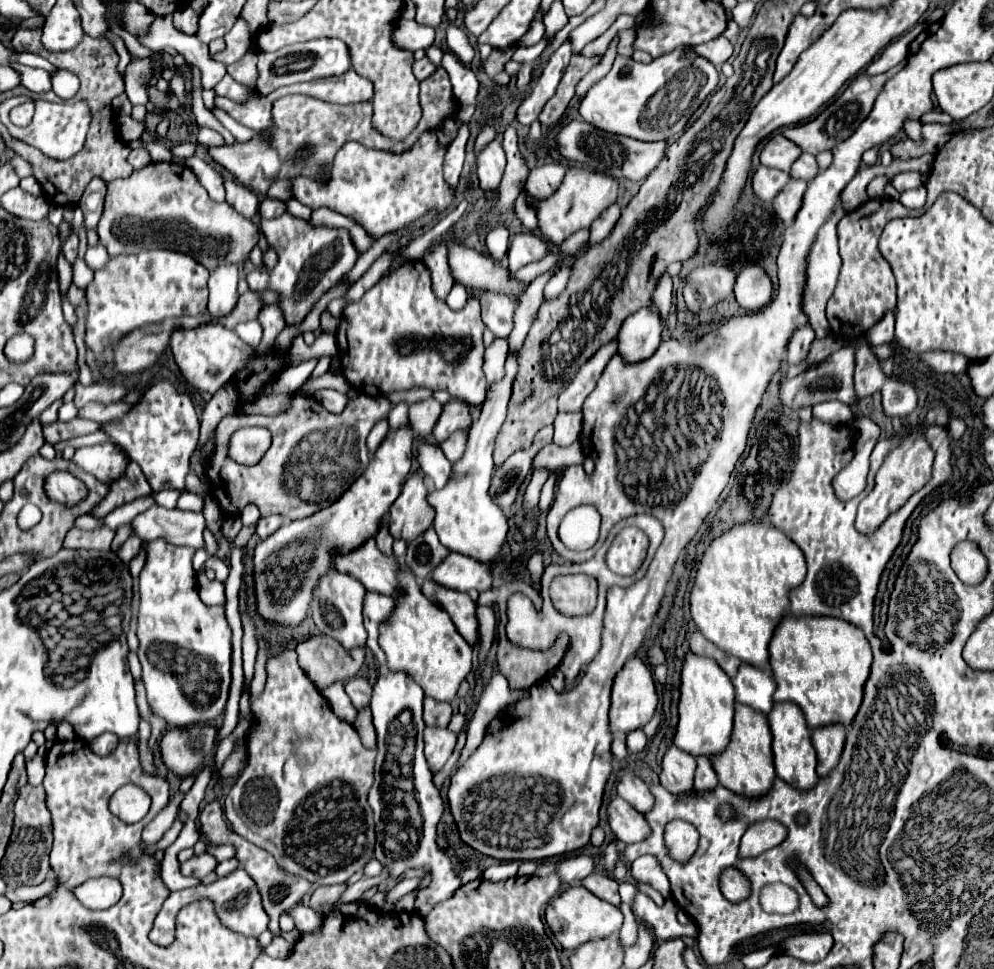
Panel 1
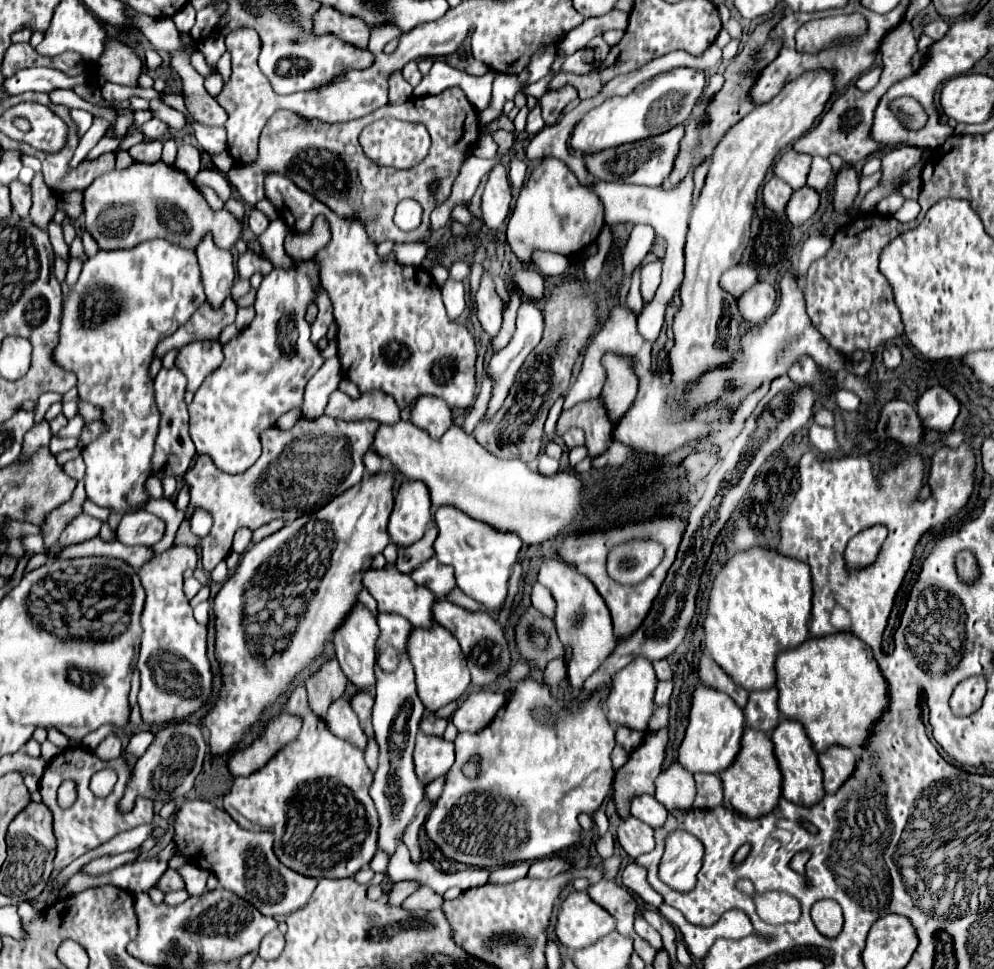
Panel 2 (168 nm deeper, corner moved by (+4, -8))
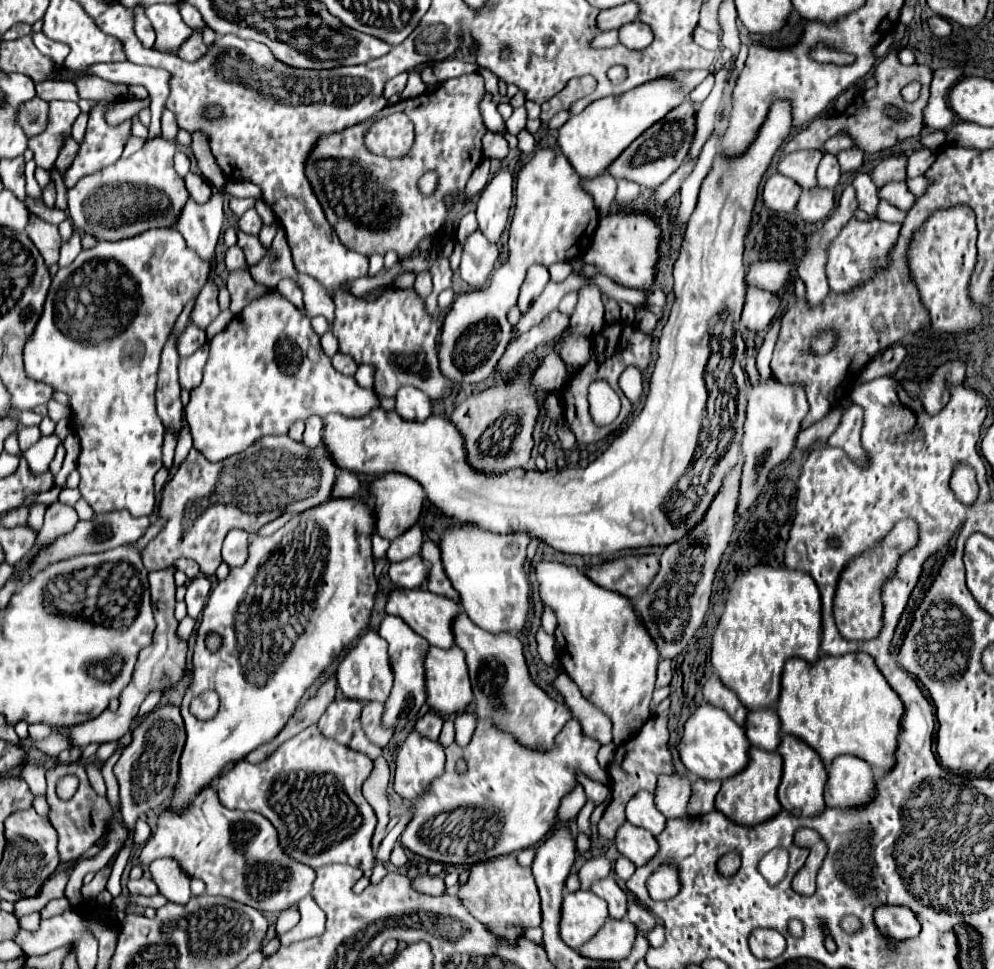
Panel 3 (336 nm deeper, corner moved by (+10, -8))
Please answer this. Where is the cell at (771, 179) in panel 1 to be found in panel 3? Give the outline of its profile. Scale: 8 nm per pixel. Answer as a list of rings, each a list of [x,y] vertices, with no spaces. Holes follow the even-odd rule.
[[[774,173],[764,185],[764,203],[772,211],[792,213],[798,205],[800,193],[802,193],[802,187],[796,181],[780,173]]]

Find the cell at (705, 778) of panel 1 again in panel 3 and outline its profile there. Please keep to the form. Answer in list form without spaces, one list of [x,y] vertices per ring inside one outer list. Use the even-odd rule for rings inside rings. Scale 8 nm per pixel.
[[[702,781],[692,783],[692,797],[688,803],[688,815],[704,815],[714,809],[714,797],[720,791],[720,781]]]

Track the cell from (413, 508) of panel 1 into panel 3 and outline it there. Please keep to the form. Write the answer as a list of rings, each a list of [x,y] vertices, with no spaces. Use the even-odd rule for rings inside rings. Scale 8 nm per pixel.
[[[386,473],[370,481],[366,489],[368,489],[368,495],[372,497],[372,511],[376,519],[374,527],[378,535],[392,541],[418,521],[422,513],[422,503],[424,503],[424,489],[412,477],[402,477],[400,473]]]

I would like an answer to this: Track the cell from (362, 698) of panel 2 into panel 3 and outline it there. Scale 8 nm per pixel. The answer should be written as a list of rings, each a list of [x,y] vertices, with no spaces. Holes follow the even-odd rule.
[[[366,703],[362,709],[362,729],[372,743],[386,747],[394,735],[394,729],[382,725],[382,713],[384,713],[382,703]]]

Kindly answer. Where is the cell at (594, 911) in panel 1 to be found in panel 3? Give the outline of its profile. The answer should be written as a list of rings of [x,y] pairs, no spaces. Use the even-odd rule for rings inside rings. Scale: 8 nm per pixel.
[[[576,891],[564,897],[560,937],[572,949],[578,949],[590,941],[596,931],[606,923],[608,907],[606,901],[592,891]]]

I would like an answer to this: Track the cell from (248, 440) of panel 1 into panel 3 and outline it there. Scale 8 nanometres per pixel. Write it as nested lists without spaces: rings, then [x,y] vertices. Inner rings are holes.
[[[272,291],[272,293],[268,293],[268,295],[264,295],[264,297],[256,299],[256,301],[252,301],[240,315],[236,315],[236,317],[230,321],[230,325],[228,325],[224,331],[220,331],[220,333],[212,339],[212,343],[210,343],[210,359],[208,359],[208,363],[206,363],[206,367],[204,367],[204,379],[202,379],[202,383],[200,383],[196,389],[190,391],[190,403],[188,403],[184,409],[186,409],[186,419],[188,419],[188,423],[190,423],[194,447],[196,447],[204,457],[208,457],[210,461],[222,461],[222,459],[226,459],[226,457],[230,457],[230,455],[242,453],[246,447],[250,447],[256,439],[260,439],[260,437],[264,437],[264,435],[286,435],[288,429],[290,429],[290,425],[292,425],[294,421],[298,421],[298,419],[306,421],[306,419],[312,417],[312,415],[326,417],[328,413],[340,413],[340,415],[346,415],[346,417],[362,417],[362,415],[366,415],[366,413],[368,413],[372,407],[376,407],[376,405],[378,405],[378,399],[376,399],[376,395],[374,395],[374,389],[364,389],[364,387],[360,387],[360,385],[356,383],[356,379],[354,379],[352,375],[348,377],[348,375],[342,375],[342,373],[336,373],[336,371],[334,371],[334,367],[332,367],[332,363],[330,363],[330,357],[324,355],[324,351],[322,351],[322,347],[320,347],[320,337],[318,337],[318,333],[312,329],[310,317],[306,317],[300,309],[296,309],[292,303],[288,303],[286,297],[282,297],[278,291]]]

